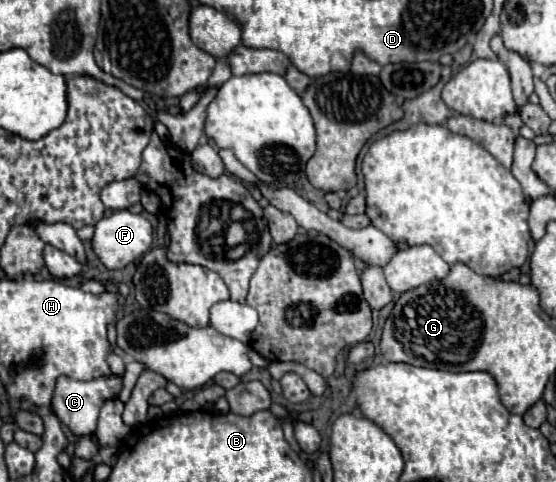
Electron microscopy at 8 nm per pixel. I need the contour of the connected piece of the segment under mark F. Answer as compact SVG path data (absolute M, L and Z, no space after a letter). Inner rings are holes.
M114 211L110 217L104 217L94 227L92 249L106 269L124 269L128 263L140 259L146 251L152 249L152 225L146 217L130 211Z

